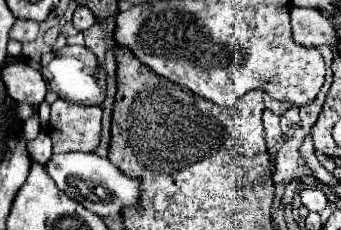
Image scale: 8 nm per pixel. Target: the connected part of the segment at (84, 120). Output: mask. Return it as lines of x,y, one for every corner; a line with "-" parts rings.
56,99
52,103
52,113
48,121
48,133
54,143
54,153
94,151
100,143
100,119
100,107

